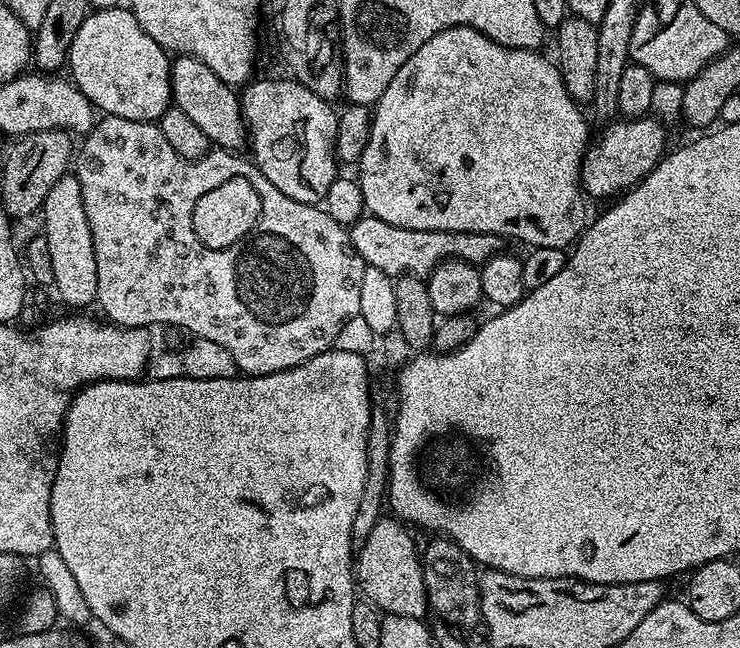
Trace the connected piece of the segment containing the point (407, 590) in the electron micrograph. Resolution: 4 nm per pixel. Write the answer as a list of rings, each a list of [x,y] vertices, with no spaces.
[[[395,518],[380,520],[368,532],[364,545],[359,545],[354,560],[354,579],[367,603],[375,604],[381,613],[406,615],[424,620],[429,615],[428,596],[423,584],[421,553],[407,527]]]

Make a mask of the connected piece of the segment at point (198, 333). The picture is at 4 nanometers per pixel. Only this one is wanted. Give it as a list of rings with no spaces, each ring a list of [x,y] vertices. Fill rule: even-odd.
[[[101,115],[83,137],[84,145],[79,145],[78,155],[74,160],[74,175],[78,178],[78,186],[82,194],[82,206],[86,210],[86,222],[90,222],[90,234],[94,238],[94,258],[98,261],[98,308],[105,312],[111,323],[121,328],[155,329],[155,324],[169,324],[172,328],[185,328],[193,332],[193,337],[218,342],[225,350],[230,350],[230,358],[234,358],[237,369],[249,376],[265,376],[282,370],[290,370],[318,354],[329,351],[338,338],[338,330],[350,322],[350,318],[361,315],[360,303],[364,300],[364,272],[366,265],[358,250],[354,250],[354,242],[348,237],[348,228],[339,224],[325,211],[323,207],[306,202],[294,202],[294,198],[286,198],[262,170],[254,167],[253,161],[247,155],[237,154],[235,151],[213,147],[202,158],[187,160],[179,156],[170,142],[162,134],[159,123],[151,120],[131,120],[117,116]],[[247,176],[261,199],[261,213],[250,231],[225,249],[211,249],[204,246],[194,234],[193,219],[194,204],[202,194],[217,189],[222,182],[230,178]]]

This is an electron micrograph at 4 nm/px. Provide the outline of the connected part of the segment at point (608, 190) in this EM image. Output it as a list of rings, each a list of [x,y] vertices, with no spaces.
[[[617,118],[584,153],[584,163],[580,166],[580,182],[589,197],[617,197],[639,184],[656,165],[664,159],[663,123],[656,118]]]

